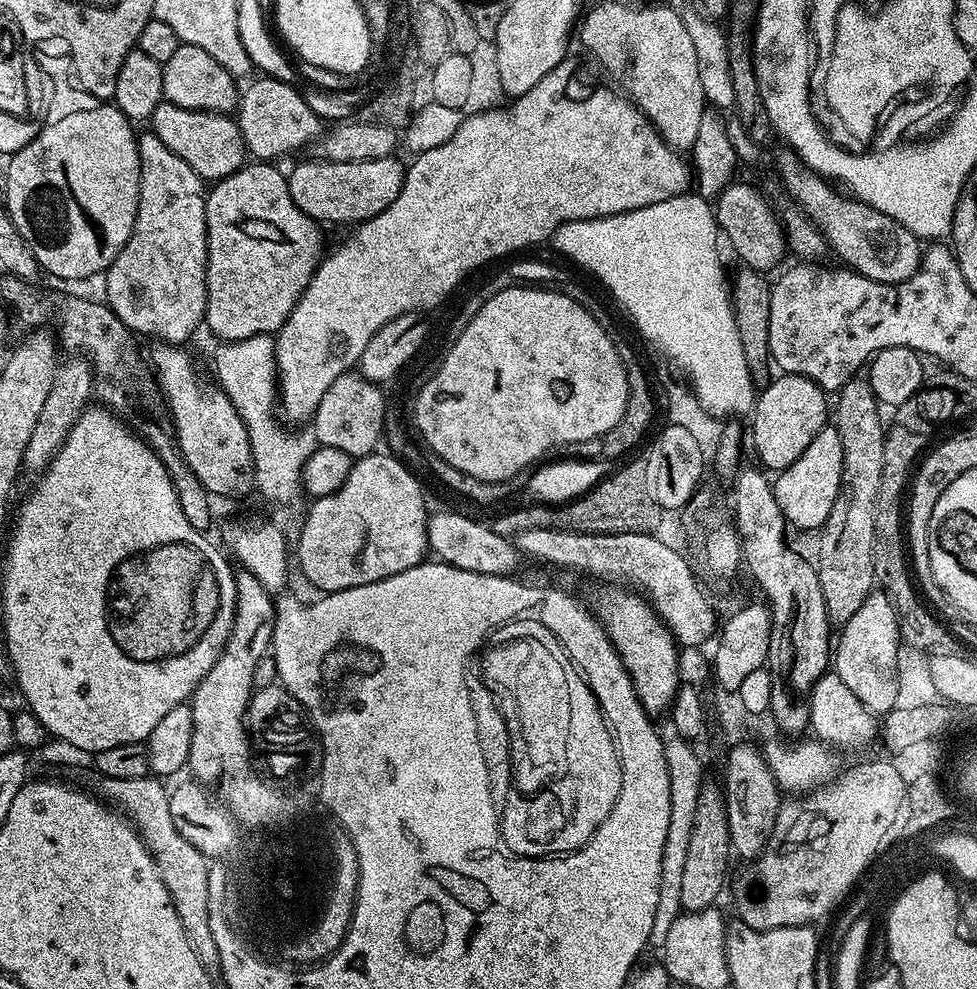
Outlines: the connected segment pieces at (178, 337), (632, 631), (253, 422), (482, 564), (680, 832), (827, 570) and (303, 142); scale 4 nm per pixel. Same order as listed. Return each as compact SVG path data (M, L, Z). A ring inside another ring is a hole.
M144 130L139 133L136 149L138 150L138 158L140 159L140 197L138 198L138 210L134 218L134 230L130 234L130 238L126 242L126 246L122 246L122 250L118 254L118 258L114 258L114 262L108 267L107 272L103 273L104 292L108 307L114 310L114 314L118 314L118 318L127 328L137 337L153 336L153 341L163 342L166 344L183 345L183 340L188 340L196 332L196 327L205 323L206 317L204 311L208 305L208 291L206 290L206 274L208 273L208 231L206 230L206 210L204 209L204 201L206 199L206 184L200 179L198 174L194 174L194 170L190 170L190 166L186 166L186 162L182 162L182 158L178 158L178 154L174 154L174 150L170 150L164 145L161 139L157 138L151 130Z
M604 586L600 592L600 597L596 600L595 615L601 624L604 625L606 634L611 638L612 645L616 648L616 653L622 658L626 670L630 674L632 684L636 687L638 698L642 706L650 714L656 712L667 713L672 706L672 699L676 689L680 687L680 669L678 667L678 645L667 626L660 621L652 605L644 599L641 593L629 590L624 586Z
M271 335L230 340L219 345L216 352L215 383L234 402L246 430L250 434L250 450L255 452L256 488L268 500L288 504L302 496L300 475L306 458L318 447L311 431L288 432L278 416L278 381L276 378L276 341Z
M436 512L428 517L428 546L431 555L441 564L449 564L462 570L491 576L507 576L515 573L522 561L522 553L509 537L494 534L487 523L479 524L460 512Z
M672 719L659 725L660 741L666 750L666 770L670 770L670 827L666 829L666 846L662 846L662 878L658 886L658 911L654 913L654 927L650 930L649 945L663 949L670 926L682 915L682 874L686 867L686 853L690 847L690 834L694 831L694 813L698 807L698 794L706 783L704 764L695 752L693 741L678 734L678 726Z
M857 378L846 382L846 386L842 386L838 395L834 400L834 426L838 430L838 438L842 438L842 474L840 475L840 493L834 502L834 510L830 510L828 521L824 523L824 527L819 529L820 536L820 557L815 557L816 573L818 574L818 582L822 582L822 598L826 600L826 614L829 621L833 625L843 626L847 620L854 618L858 606L862 606L862 602L866 602L866 598L873 592L876 584L876 571L874 570L874 549L876 547L876 503L878 502L878 490L882 486L882 454L884 453L884 433L885 425L880 425L881 405L877 403L874 390L868 384L867 379Z
M253 79L253 84L245 92L243 89L238 100L238 123L249 157L260 162L276 162L279 156L288 156L299 148L307 149L324 135L325 121L310 110L301 89L286 81L259 79Z

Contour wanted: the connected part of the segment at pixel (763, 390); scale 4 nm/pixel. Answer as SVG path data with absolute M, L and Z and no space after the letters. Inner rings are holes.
M787 374L777 377L777 380L776 377L769 379L768 383L759 389L756 406L750 413L750 444L752 440L756 447L756 456L761 460L759 463L772 474L779 474L786 470L786 466L798 462L798 458L802 458L802 450L806 450L806 446L814 442L816 435L830 420L830 400L824 389L810 382L810 378Z

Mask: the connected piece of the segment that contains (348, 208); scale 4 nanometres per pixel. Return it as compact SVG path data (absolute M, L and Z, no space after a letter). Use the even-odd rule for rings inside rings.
M395 155L374 158L366 162L330 162L315 158L307 159L301 164L294 165L292 172L287 173L290 198L294 198L294 206L298 206L298 210L302 210L302 214L306 214L317 222L323 222L325 225L328 223L359 226L366 220L372 220L378 214L382 214L382 210L386 210L386 206L390 206L390 202L394 202L394 198L398 198L398 190L402 190L404 185L406 168L403 163L400 165L396 161Z

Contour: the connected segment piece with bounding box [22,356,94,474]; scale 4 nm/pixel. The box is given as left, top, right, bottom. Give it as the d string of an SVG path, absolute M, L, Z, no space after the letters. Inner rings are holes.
M74 356L68 360L70 361L66 363L63 361L56 369L49 397L42 406L42 411L38 416L38 425L34 426L34 433L31 435L30 442L27 443L22 465L26 472L40 474L51 465L53 457L69 436L74 422L81 416L93 397L93 374L89 361L80 356Z

